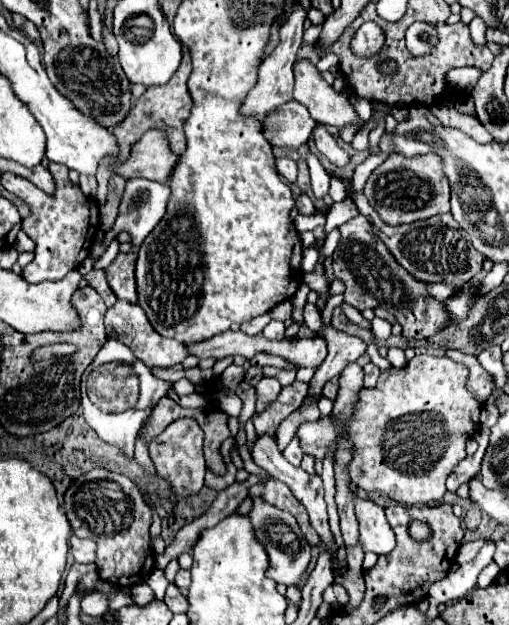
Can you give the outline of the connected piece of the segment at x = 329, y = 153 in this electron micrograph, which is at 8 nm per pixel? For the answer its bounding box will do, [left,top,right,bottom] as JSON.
[314,127,350,167]

